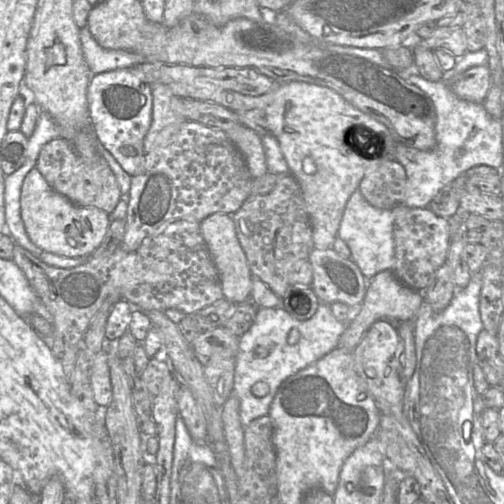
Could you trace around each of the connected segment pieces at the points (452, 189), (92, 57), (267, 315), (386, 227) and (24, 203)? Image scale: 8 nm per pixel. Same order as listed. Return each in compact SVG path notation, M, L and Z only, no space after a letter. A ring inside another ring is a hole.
M487 165L475 166L445 186L433 198L427 208L433 211L436 215L448 219L456 213L458 207L460 206L461 196L466 191L466 180L470 176L496 174L499 172L500 171Z
M88 26L80 29L80 42L84 59L92 75L117 69L133 68L146 62L143 56L131 51L103 48L94 39Z
M320 302L315 314L305 321L293 318L282 306L259 307L254 323L239 337L239 349L235 357L234 386L231 394L239 399L239 415L243 428L269 414L278 388L288 377L337 348L347 324L338 321L331 312L330 304L323 302ZM292 330L299 332L296 344L288 342ZM257 382L265 382L269 386L269 392L264 397L256 397L251 391Z
M359 188L349 198L338 229L337 237L343 240L351 251L351 260L359 267L367 281L384 270L392 270L395 262L393 227L394 211L372 206Z
M33 168L25 177L21 191L21 216L32 242L45 252L65 257L91 256L103 242L110 215L96 207L82 207L56 192Z

